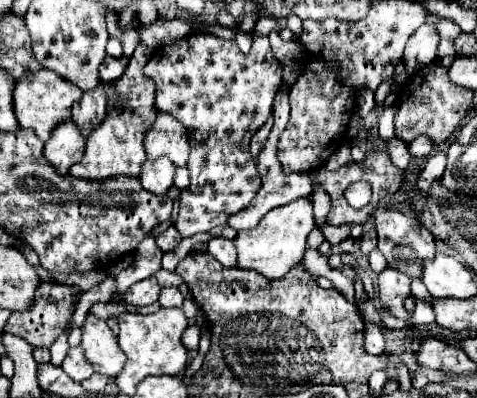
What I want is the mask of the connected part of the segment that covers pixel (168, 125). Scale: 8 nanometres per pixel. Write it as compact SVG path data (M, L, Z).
M159 113L151 129L145 131L145 151L149 159L165 155L175 165L183 167L189 157L185 127L175 117L169 117L169 113Z

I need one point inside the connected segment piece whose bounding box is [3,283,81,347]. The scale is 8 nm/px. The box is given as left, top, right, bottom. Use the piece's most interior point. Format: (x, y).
(46, 319)

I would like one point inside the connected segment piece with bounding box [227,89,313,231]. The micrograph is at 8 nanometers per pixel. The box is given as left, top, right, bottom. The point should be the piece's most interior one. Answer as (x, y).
(277, 189)

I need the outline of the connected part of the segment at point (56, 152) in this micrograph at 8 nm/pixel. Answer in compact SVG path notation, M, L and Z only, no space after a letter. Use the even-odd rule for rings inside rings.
M73 119L63 121L53 129L49 141L45 141L45 159L59 169L61 175L69 171L69 167L77 161L81 161L81 155L85 151L85 137L77 125L73 125Z

